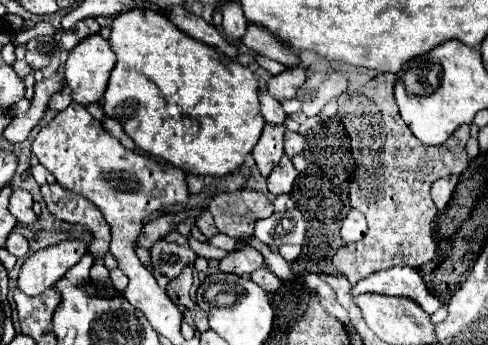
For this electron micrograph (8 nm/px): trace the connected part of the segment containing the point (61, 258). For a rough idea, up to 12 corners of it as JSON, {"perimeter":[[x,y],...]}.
{"perimeter":[[64,240],[24,262],[18,288],[28,296],[54,286],[86,254]]}

